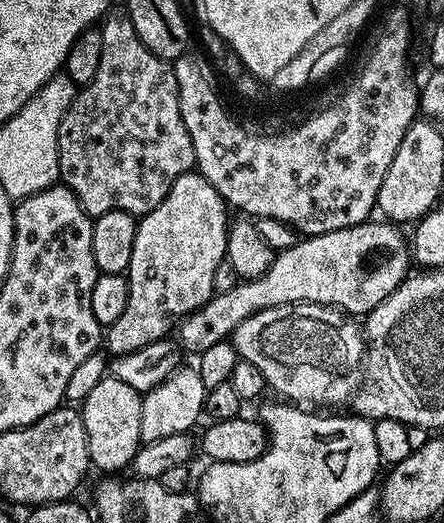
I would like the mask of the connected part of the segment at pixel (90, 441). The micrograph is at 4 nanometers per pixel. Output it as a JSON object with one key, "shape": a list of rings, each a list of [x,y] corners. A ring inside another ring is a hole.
{"shape":[[[106,375],[80,402],[79,408],[83,427],[87,431],[87,451],[92,468],[126,469],[133,464],[137,450],[143,442],[139,431],[139,415],[141,414],[142,394],[135,391],[120,379]]]}

